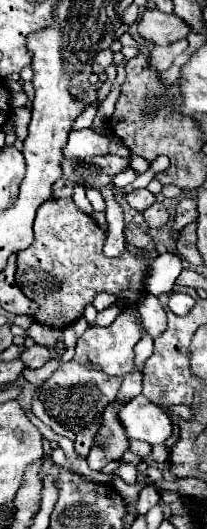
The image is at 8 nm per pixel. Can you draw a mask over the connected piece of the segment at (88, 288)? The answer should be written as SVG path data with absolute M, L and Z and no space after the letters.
M50 199L40 205L34 221L34 243L26 251L18 253L18 269L16 283L22 293L40 305L38 317L34 317L42 325L50 325L56 329L72 325L84 313L84 305L92 303L92 299L106 291L116 295L118 299L126 299L124 303L138 303L146 295L144 279L148 275L150 263L156 257L156 249L152 239L136 225L126 227L124 235L136 247L142 247L148 257L136 259L128 251L122 257L108 259L102 253L102 245L106 241L104 231L98 223L82 213L76 203L68 199Z

